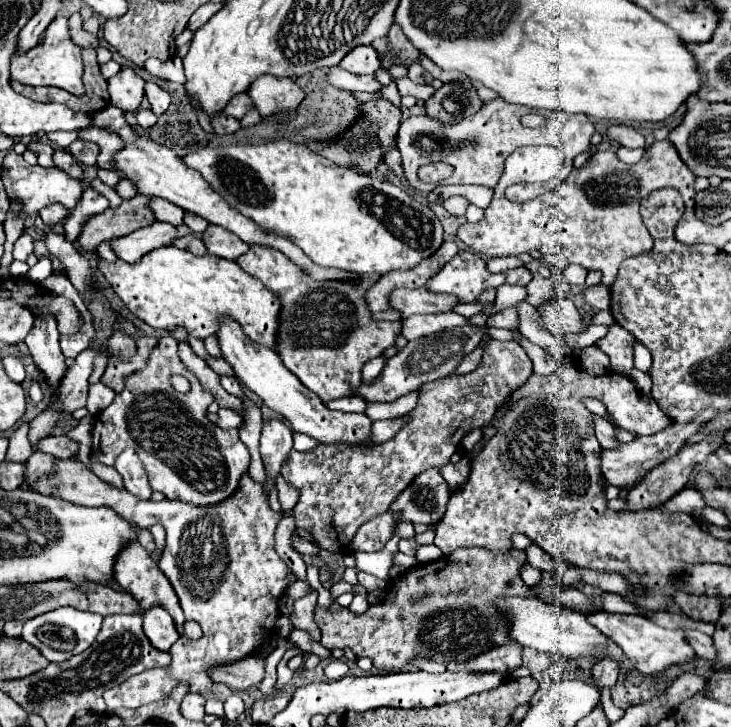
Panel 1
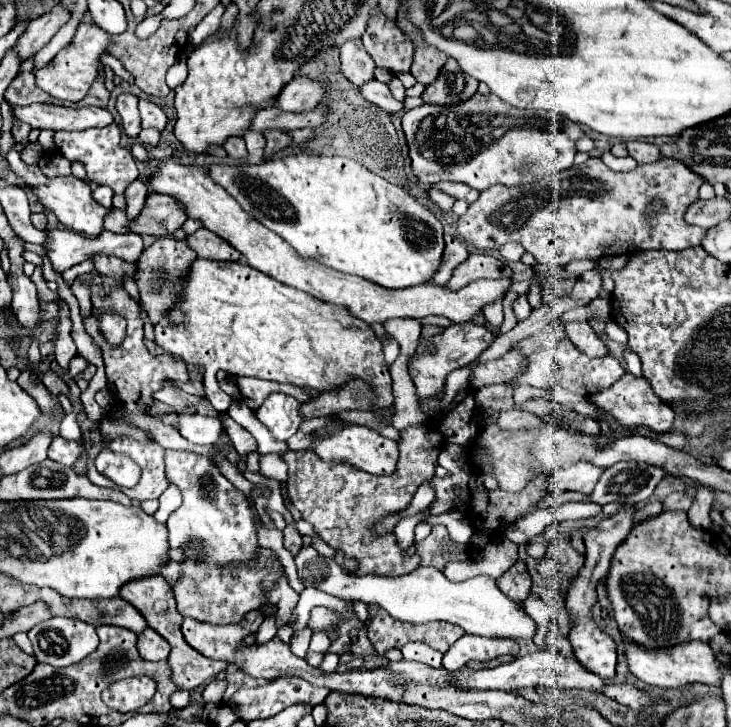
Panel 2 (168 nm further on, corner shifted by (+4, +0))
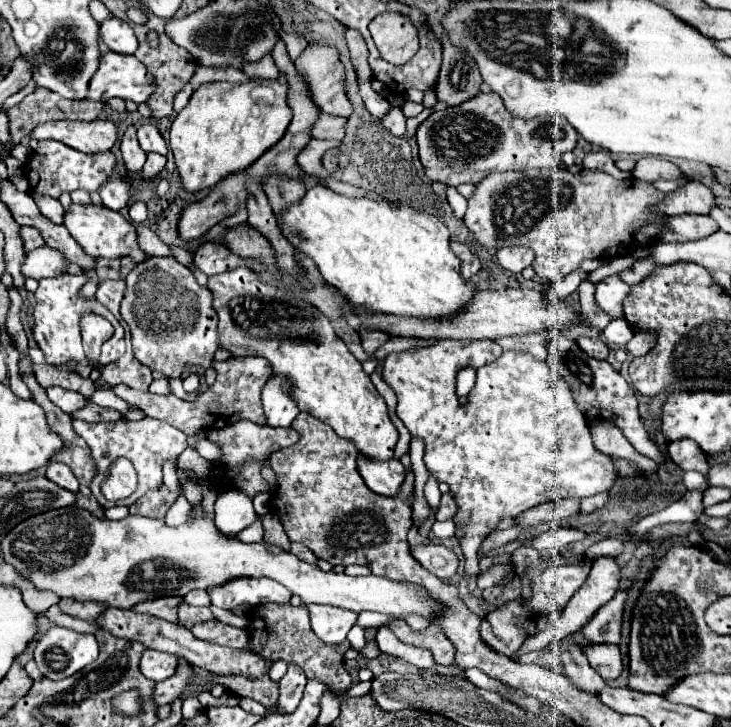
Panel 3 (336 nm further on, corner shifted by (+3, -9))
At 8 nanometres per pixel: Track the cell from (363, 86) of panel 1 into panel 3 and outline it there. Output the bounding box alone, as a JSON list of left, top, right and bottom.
[382,107,406,139]

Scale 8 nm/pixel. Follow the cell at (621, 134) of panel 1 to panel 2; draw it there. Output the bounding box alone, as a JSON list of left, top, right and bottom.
[627,140,661,164]

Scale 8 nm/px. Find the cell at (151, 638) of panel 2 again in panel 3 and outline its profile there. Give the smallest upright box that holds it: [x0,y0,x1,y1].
[140,649,178,683]

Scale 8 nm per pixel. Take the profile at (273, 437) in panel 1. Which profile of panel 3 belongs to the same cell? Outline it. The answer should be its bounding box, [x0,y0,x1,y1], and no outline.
[262,375,300,427]

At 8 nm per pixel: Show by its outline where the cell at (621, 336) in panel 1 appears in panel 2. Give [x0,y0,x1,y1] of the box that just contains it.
[569,320,609,358]

